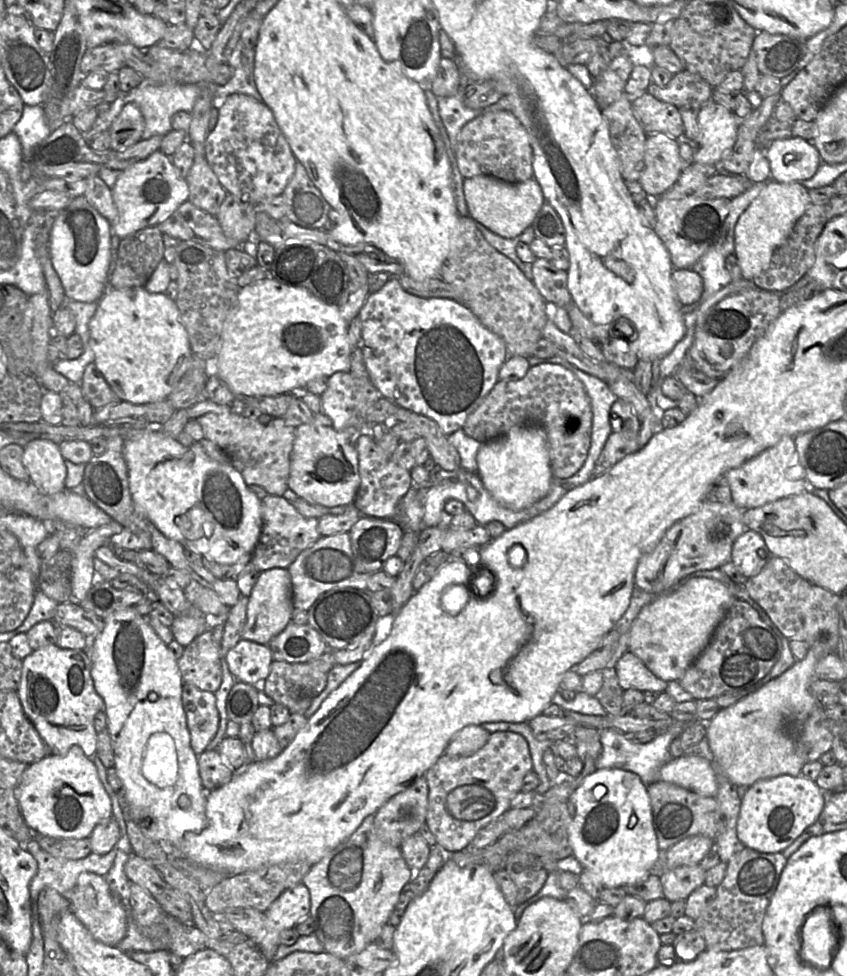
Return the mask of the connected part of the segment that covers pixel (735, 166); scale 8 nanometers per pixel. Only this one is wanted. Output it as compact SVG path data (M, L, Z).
M757 91L745 92L751 103L752 112L741 120L732 150L718 165L719 169L722 168L726 173L737 176L746 176L754 152L759 147L757 146L758 136L781 101L781 94L762 99Z

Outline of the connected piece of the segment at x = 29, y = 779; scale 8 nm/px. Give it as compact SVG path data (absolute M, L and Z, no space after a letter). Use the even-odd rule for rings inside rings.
M78 745L72 746L65 754L50 754L28 765L14 793L23 819L38 835L54 838L88 838L97 824L112 818L111 799L99 779L96 765Z

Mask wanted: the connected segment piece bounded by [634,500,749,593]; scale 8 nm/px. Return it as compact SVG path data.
M706 500L693 514L674 523L657 546L644 554L635 571L635 587L647 593L660 593L683 578L700 570L713 570L730 562L734 541L746 530L742 520L744 509L733 502L714 503Z

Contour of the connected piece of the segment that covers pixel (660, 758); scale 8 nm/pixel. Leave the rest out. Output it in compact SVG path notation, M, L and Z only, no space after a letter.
M710 720L695 721L694 723L674 721L665 732L658 734L656 738L648 743L635 743L615 729L608 728L599 730L599 740L602 745L602 752L596 761L596 770L609 768L625 769L637 774L646 785L660 781L660 769L673 758L669 751L672 741L679 738L682 732L689 727L690 724L700 724L705 728L708 728L709 722Z

